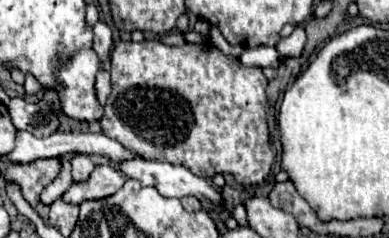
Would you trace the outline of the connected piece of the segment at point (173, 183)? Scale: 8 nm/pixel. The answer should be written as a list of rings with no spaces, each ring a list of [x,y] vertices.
[[[138,155],[116,165],[126,177],[138,179],[146,187],[156,187],[156,191],[164,197],[194,195],[202,201],[202,205],[222,205],[218,189],[212,187],[204,177],[196,177],[186,167],[162,161],[148,161]]]

